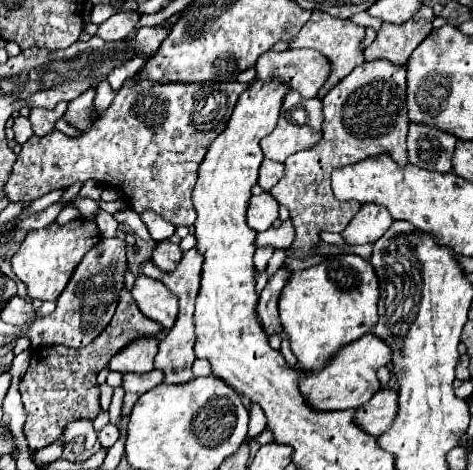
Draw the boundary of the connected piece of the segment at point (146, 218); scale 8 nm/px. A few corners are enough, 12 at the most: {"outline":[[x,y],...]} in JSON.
{"outline":[[142,211],[140,219],[154,241],[174,235],[176,225],[156,211]]}

